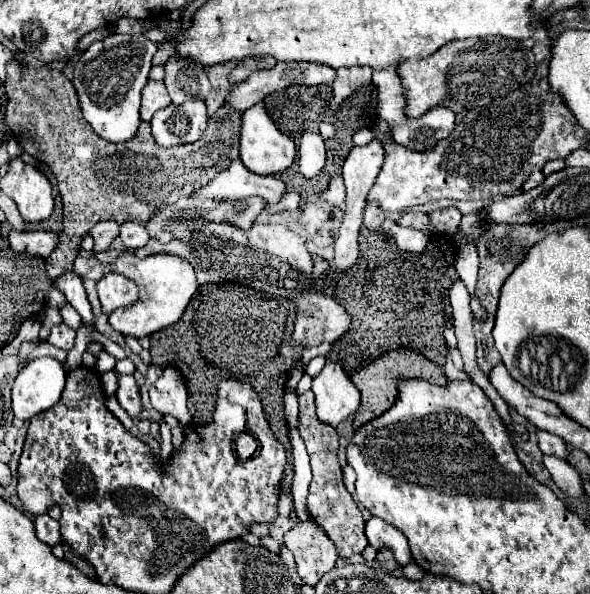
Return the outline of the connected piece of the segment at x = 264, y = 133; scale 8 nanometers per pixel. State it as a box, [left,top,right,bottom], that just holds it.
[241,102,297,174]

